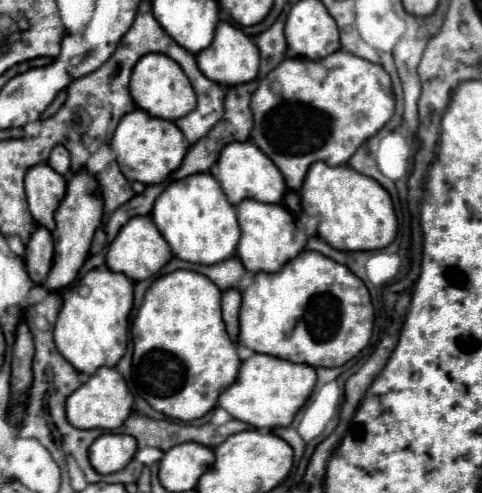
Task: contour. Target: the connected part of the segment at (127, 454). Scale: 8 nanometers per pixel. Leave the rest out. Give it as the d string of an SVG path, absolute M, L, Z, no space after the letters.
M106 433L100 435L94 445L90 445L90 463L92 467L102 473L116 473L128 465L128 461L136 453L136 441L130 435L116 435Z

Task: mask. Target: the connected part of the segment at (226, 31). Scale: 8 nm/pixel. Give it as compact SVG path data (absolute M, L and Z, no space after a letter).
M224 21L218 23L212 45L208 49L200 51L196 55L196 61L198 61L198 69L202 71L204 77L208 77L220 85L228 85L228 87L254 81L258 75L258 65L260 65L258 47L254 45L252 37L248 37L246 33L242 33L240 29L236 29L234 25L224 23Z

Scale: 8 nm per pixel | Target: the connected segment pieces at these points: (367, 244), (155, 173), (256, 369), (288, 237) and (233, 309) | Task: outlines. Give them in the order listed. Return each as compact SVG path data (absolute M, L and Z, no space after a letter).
M316 161L300 187L300 205L306 215L320 215L318 235L338 251L376 251L390 245L396 237L398 223L390 195L382 185L348 165L330 167L324 161Z
M134 109L126 117L122 117L120 125L114 131L110 147L128 181L140 181L144 185L152 185L152 183L162 183L174 169L178 169L182 157L186 155L188 143L182 131L172 121L148 117L142 109Z
M254 353L242 361L238 379L226 387L218 397L218 407L226 409L234 419L244 421L256 429L288 427L296 411L306 403L316 383L316 371L310 365L294 365L278 357Z
M242 201L236 205L240 223L240 243L236 257L250 273L278 273L282 265L294 259L306 245L304 225L284 205L262 205L260 201Z
M228 289L222 293L222 319L226 323L228 335L238 341L238 311L240 311L240 291Z

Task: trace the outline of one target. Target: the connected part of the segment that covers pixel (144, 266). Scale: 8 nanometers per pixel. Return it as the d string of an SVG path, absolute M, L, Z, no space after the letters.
M150 215L144 217L132 217L118 233L118 237L110 243L106 253L106 267L110 271L118 271L128 275L132 281L142 281L152 275L156 275L168 261L172 259L172 251L162 237L162 233L156 229Z

